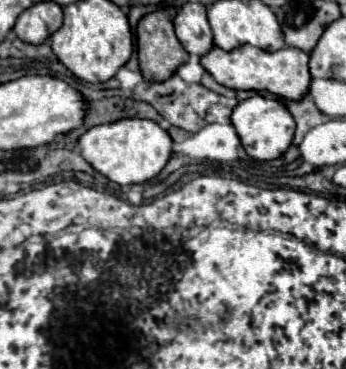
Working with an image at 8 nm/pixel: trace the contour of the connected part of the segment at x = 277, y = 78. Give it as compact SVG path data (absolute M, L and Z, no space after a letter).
M242 45L230 53L226 53L220 47L210 49L206 55L202 55L200 63L202 67L224 87L230 89L246 89L246 91L268 91L282 99L300 101L302 95L308 93L310 87L310 71L308 71L308 53L296 47L284 47L280 51L262 51L252 45Z

